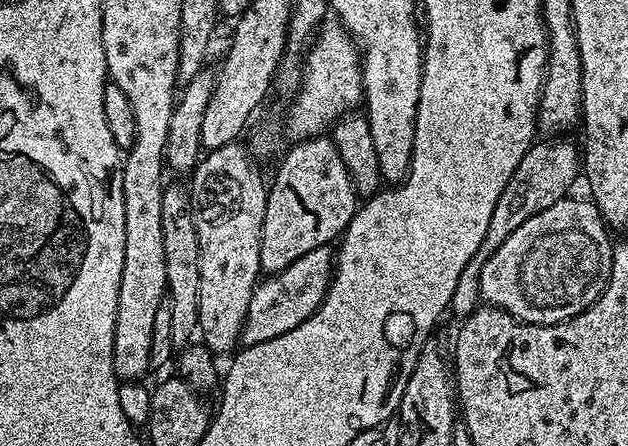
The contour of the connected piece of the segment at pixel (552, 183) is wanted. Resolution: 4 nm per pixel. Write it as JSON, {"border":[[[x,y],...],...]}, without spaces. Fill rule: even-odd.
{"border":[[[539,140],[527,149],[525,156],[521,156],[521,164],[517,164],[509,184],[505,184],[505,192],[497,196],[493,216],[489,219],[489,232],[485,232],[481,248],[477,248],[473,260],[465,264],[465,272],[457,276],[457,288],[453,288],[453,300],[449,307],[450,313],[456,314],[456,319],[468,318],[480,305],[481,268],[489,260],[489,256],[493,256],[493,252],[497,252],[497,248],[501,248],[507,237],[517,232],[517,228],[521,228],[521,224],[525,224],[529,216],[537,216],[537,212],[545,212],[545,208],[557,204],[557,200],[568,197],[572,193],[571,185],[574,184],[575,177],[578,179],[580,174],[581,150],[576,143],[574,146],[571,142]]]}

